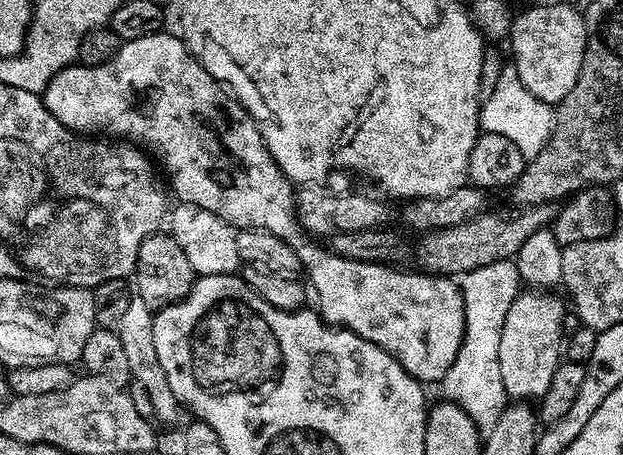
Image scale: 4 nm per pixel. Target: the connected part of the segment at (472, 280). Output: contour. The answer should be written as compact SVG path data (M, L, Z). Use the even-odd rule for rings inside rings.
M514 260L491 263L477 267L463 274L459 281L459 290L465 299L465 335L453 367L441 382L442 395L448 402L469 415L469 419L480 430L486 431L501 419L504 409L509 404L505 387L501 383L499 366L499 348L501 347L501 327L505 327L505 315L513 307L513 299L521 292L521 280Z

